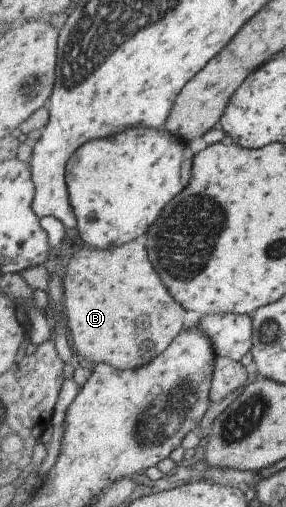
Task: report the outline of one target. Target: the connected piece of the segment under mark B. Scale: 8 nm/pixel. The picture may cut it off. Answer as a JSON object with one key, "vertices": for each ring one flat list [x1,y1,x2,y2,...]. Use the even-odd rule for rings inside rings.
{"vertices":[[130,242,112,250,100,250,85,244,73,254,66,268,65,314,72,348,82,359,81,364,110,364,118,370,134,370,160,356,176,336,182,334,187,308,168,292,142,242],[140,314,156,316,154,324,144,330,146,334,138,334]]}

